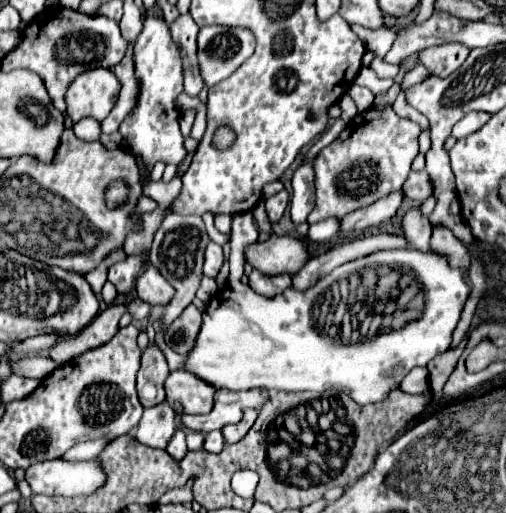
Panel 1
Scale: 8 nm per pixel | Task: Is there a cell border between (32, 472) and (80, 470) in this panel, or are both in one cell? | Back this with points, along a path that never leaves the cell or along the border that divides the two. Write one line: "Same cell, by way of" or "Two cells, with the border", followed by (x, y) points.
Same cell, by way of (40, 475)

